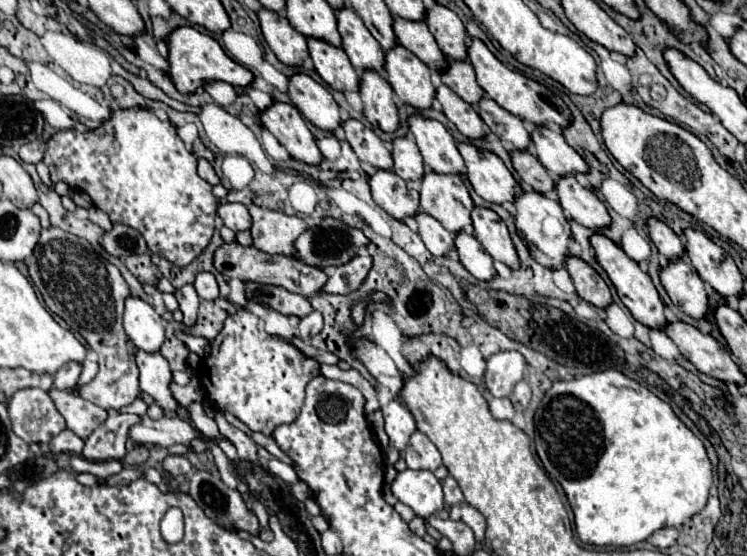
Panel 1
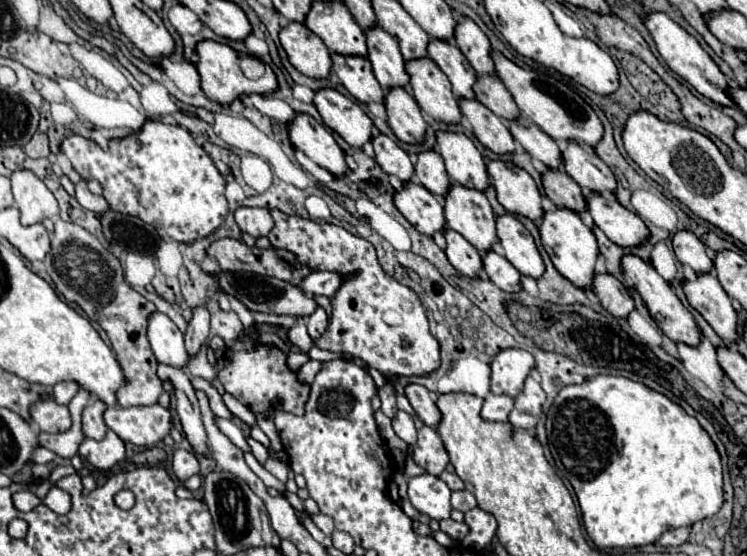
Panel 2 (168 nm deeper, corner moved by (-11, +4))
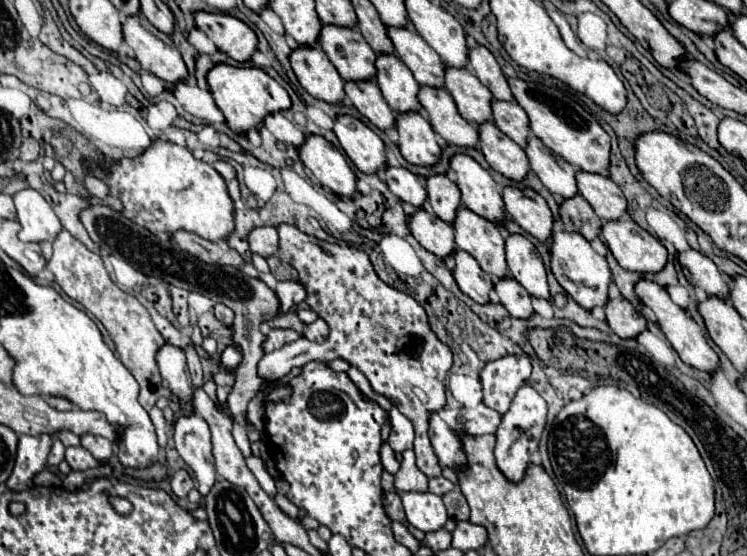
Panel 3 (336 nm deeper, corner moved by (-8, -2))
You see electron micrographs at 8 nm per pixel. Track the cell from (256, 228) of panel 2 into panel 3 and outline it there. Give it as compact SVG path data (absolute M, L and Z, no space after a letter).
M274 226L254 228L248 236L248 242L254 254L260 254L264 258L278 256L278 230Z

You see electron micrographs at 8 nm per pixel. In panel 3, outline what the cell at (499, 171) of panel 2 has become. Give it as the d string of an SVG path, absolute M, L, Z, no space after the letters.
M508 186L504 188L504 204L506 204L506 212L522 230L538 238L542 244L552 240L554 216L540 194L536 194L530 188L520 190Z

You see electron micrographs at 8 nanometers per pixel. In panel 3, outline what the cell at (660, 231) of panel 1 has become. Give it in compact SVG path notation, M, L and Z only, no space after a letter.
M690 248L686 252L680 252L678 260L680 260L682 272L690 284L700 286L708 296L716 296L716 298L724 298L724 300L728 298L728 292L730 292L728 284L724 282L720 270L708 256Z

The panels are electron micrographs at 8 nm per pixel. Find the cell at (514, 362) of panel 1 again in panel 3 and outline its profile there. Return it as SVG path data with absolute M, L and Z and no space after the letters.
M504 356L488 362L480 372L484 404L498 414L506 414L512 396L528 380L532 372L530 360L526 356Z

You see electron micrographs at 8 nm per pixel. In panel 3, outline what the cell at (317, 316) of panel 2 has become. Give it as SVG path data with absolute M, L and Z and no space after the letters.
M318 318L318 320L312 322L312 324L306 324L306 328L304 328L304 336L306 336L308 340L314 340L314 342L326 340L328 334L330 334L330 328L328 328L328 324L326 324L322 318Z

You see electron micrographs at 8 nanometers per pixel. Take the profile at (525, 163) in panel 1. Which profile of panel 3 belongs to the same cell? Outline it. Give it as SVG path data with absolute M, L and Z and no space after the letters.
M578 194L572 200L564 200L560 206L560 216L566 228L582 234L586 240L600 236L602 220L592 212L592 206Z

